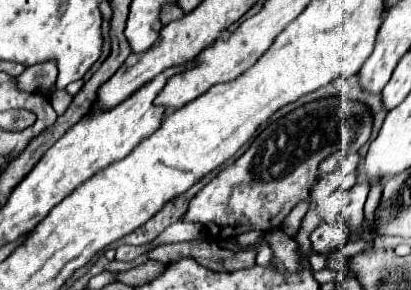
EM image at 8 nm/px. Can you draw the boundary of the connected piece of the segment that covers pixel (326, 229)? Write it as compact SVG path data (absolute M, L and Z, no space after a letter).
M338 220L332 224L322 222L316 230L312 230L310 242L314 244L314 252L330 252L338 244L348 242L348 236L350 236L348 222L344 222L344 220Z

